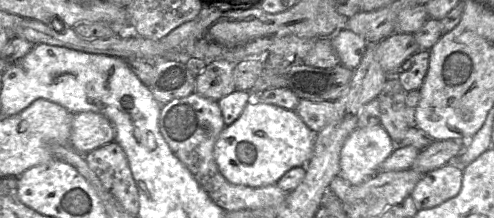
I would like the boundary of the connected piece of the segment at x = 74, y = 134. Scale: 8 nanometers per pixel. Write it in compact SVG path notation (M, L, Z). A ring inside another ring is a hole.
M92 111L74 114L69 145L80 154L86 154L114 139L115 129L104 115Z

